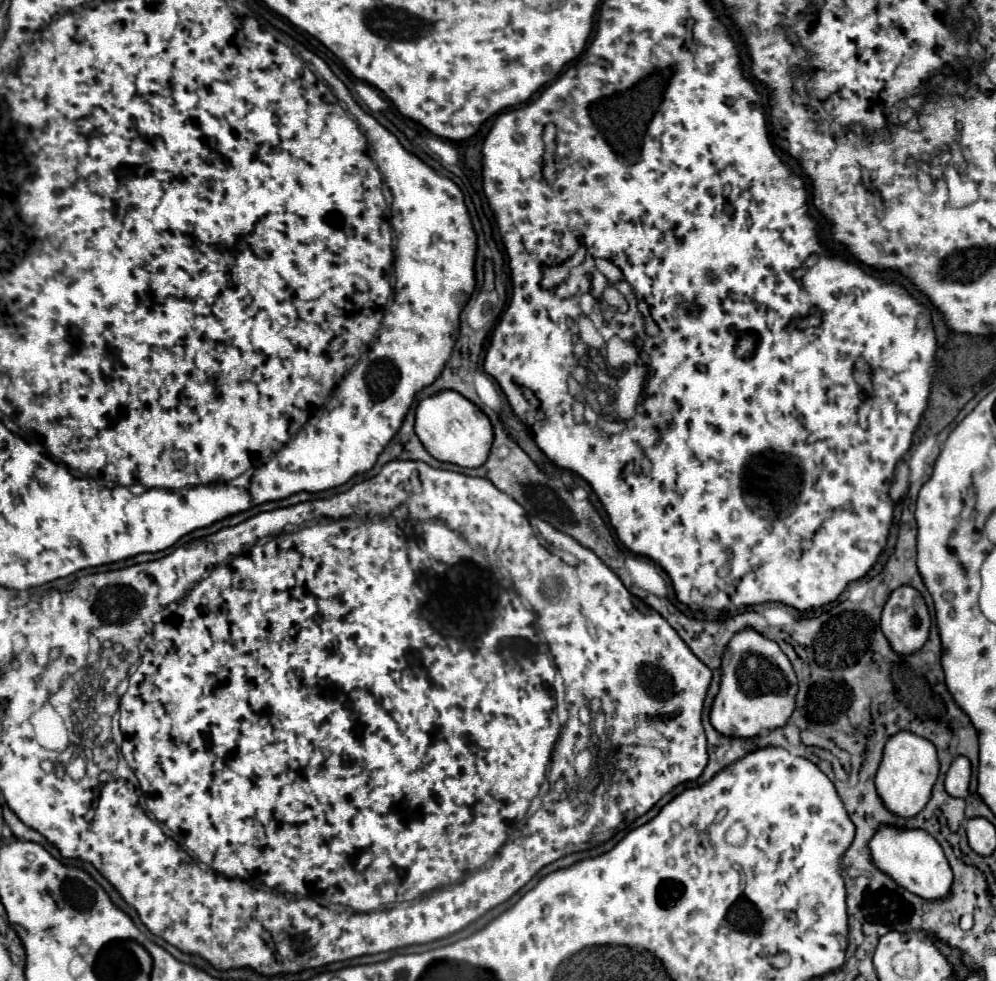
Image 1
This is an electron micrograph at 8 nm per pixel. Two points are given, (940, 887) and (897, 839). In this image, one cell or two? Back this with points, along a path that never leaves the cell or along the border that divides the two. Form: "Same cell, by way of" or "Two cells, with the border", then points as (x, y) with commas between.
Same cell, by way of (924, 856)

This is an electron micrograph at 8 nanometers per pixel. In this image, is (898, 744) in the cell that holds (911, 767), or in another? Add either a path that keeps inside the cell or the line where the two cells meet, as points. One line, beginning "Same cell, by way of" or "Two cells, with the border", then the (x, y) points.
Same cell, by way of (895, 760)

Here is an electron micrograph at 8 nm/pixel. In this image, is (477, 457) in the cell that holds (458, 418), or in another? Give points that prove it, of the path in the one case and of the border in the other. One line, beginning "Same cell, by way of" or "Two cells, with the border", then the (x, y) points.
Same cell, by way of (465, 421), (470, 440)

